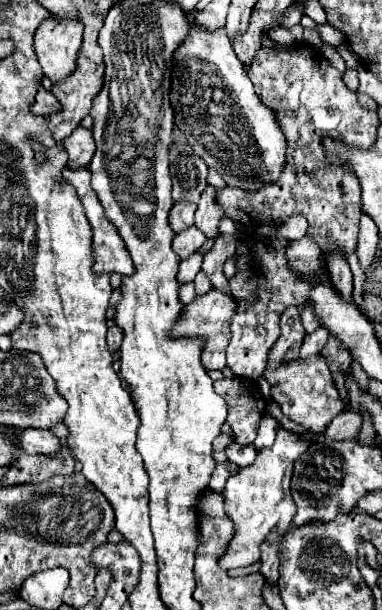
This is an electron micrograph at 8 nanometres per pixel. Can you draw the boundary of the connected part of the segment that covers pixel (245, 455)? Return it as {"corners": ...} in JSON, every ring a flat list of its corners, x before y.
{"corners":[[231,438,229,446,225,448,225,454,237,466,247,466,257,458,257,450,253,444,239,444,235,438]]}

